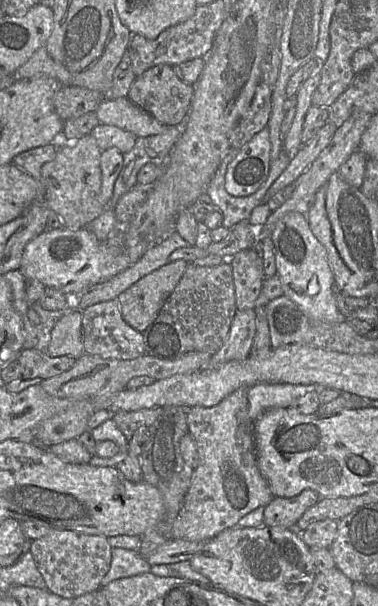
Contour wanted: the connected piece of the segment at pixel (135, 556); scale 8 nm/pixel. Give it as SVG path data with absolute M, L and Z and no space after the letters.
M112 547L112 561L108 573L101 581L101 588L110 582L151 571L151 565L137 551Z

